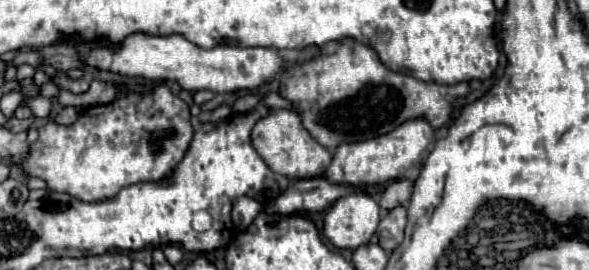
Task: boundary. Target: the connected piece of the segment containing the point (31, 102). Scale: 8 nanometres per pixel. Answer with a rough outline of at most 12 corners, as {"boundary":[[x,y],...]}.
{"boundary":[[24,99],[40,119],[50,117],[50,99]]}

